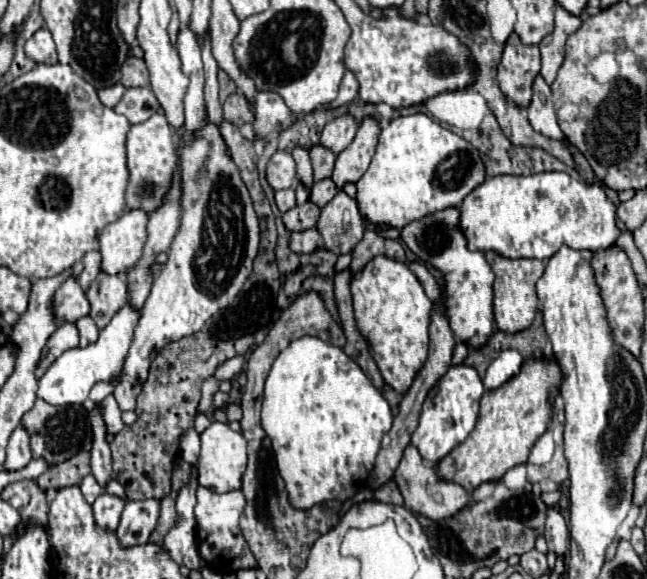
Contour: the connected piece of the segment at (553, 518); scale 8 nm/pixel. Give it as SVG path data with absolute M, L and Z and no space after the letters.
M556 508L546 510L546 528L544 528L544 538L548 542L548 548L554 554L566 554L570 546L568 538L568 526L562 514Z

